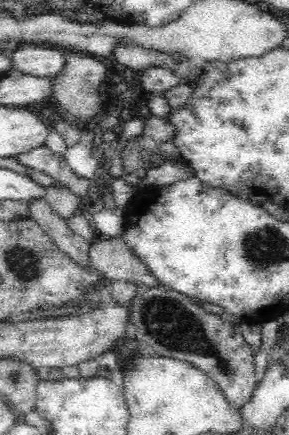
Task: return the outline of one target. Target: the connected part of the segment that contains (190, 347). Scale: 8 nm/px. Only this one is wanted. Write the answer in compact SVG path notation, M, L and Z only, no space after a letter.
M136 284L135 296L131 299L129 308L129 326L135 339L141 342L143 354L150 356L150 351L157 357L168 357L177 361L189 362L207 376L215 379L227 401L235 407L247 404L254 393L257 380L255 378L255 358L252 356L251 347L242 337L240 328L230 322L223 322L215 314L203 310L198 300L175 293L173 290L164 289L160 286L144 286Z

